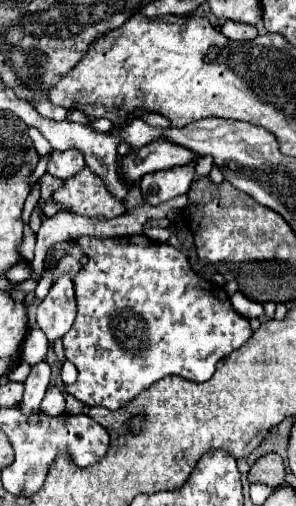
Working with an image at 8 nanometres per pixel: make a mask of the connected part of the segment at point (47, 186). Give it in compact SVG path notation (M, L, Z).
M44 174L40 178L40 190L42 190L42 200L40 202L44 202L48 196L52 196L52 192L56 192L56 188L60 188L60 184L62 184L62 180Z

